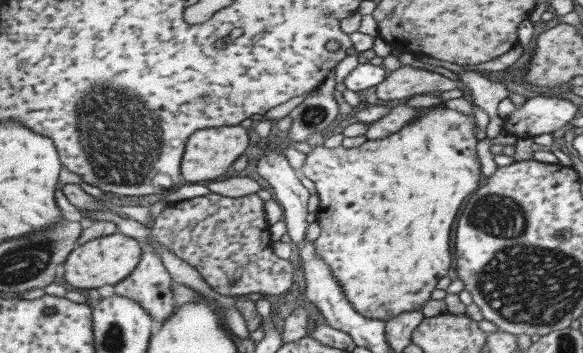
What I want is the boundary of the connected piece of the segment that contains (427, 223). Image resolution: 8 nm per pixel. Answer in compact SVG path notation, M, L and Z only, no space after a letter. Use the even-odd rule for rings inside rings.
M421 107L421 115L403 125L401 130L389 133L381 139L367 139L361 145L353 148L343 148L341 145L335 148L325 148L323 145L313 147L305 154L301 164L301 173L305 178L313 182L318 196L319 209L316 211L316 221L320 227L318 237L313 241L315 253L327 263L333 277L341 285L347 301L355 311L371 319L379 319L385 322L391 317L405 311L421 310L429 300L431 291L436 288L437 281L443 276L451 264L449 254L449 229L451 222L455 220L455 214L463 198L473 194L482 183L482 173L479 170L479 158L475 151L476 139L473 134L473 114L465 115L449 107Z

